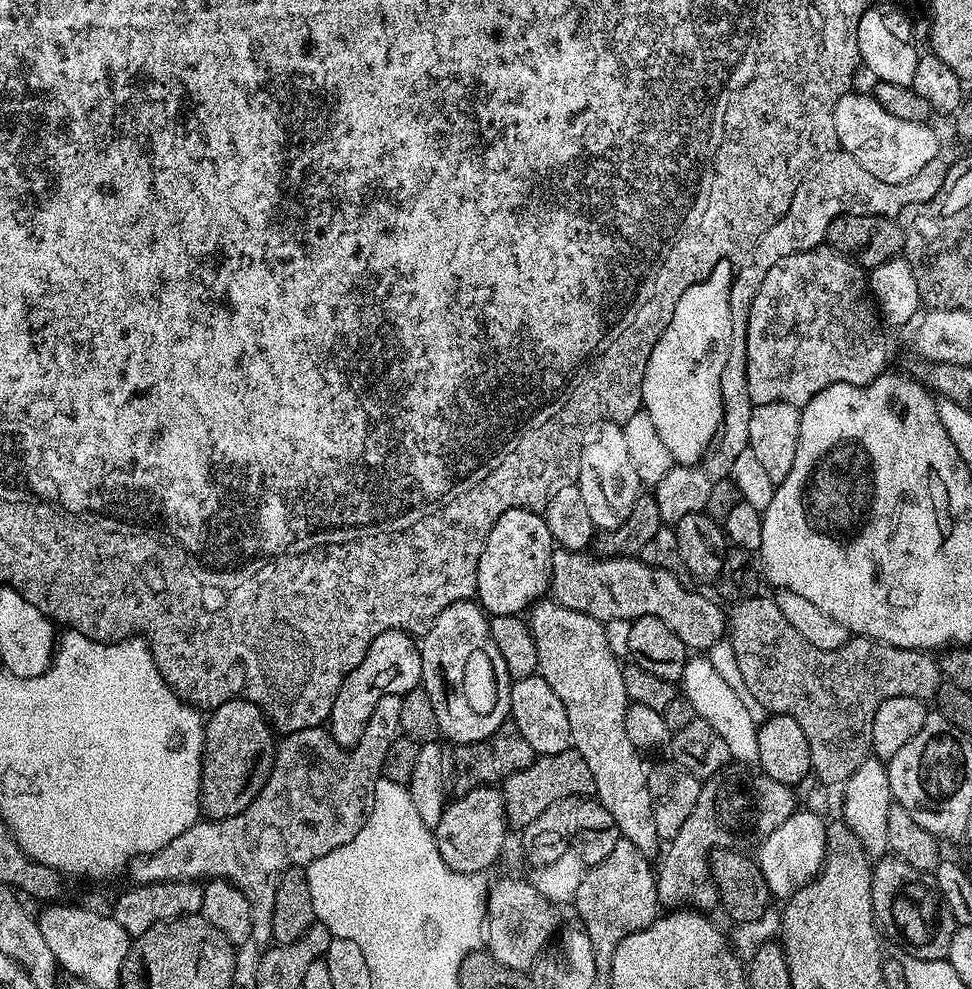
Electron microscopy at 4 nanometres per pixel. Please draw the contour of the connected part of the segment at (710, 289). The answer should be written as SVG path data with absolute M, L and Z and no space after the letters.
M720 260L705 280L690 286L678 298L670 326L666 326L650 354L650 362L646 362L642 408L650 414L658 438L662 438L676 464L699 464L719 437L724 422L720 379L732 341L728 291L733 275L733 261Z

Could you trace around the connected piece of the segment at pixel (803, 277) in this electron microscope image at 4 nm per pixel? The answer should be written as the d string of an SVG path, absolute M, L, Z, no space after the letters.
M821 246L811 248L809 252L799 252L793 256L782 258L773 266L770 274L766 274L766 278L762 278L762 287L758 289L758 294L754 298L754 306L750 306L750 314L748 315L748 325L746 326L746 378L748 379L748 393L753 405L786 402L787 404L803 406L810 402L810 398L814 398L814 394L826 390L826 386L869 384L870 381L877 380L889 367L888 340L884 337L883 330L885 331L882 327L882 317L870 295L870 280L865 269L860 268L850 258L846 258L837 248Z

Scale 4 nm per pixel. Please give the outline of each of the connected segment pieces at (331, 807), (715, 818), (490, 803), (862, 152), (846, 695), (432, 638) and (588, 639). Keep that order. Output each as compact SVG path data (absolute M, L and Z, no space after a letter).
M383 696L378 702L378 706L374 706L374 714L370 714L370 722L366 722L363 734L357 739L354 747L343 749L340 745L335 744L332 740L331 732L323 727L303 728L297 732L287 733L276 745L276 757L274 758L274 766L270 770L270 778L262 786L262 790L254 798L254 802L250 802L250 806L246 806L246 810L242 810L237 816L231 816L225 820L209 820L201 819L199 822L192 824L185 832L178 834L178 838L174 838L174 842L166 842L166 846L162 846L162 850L152 852L149 856L138 856L126 869L126 875L129 876L133 885L152 884L152 883L172 883L179 880L203 881L205 878L214 880L228 880L238 890L242 890L242 894L246 894L246 902L250 902L250 914L252 915L252 938L253 945L268 946L273 943L272 923L274 922L274 894L276 886L274 881L281 872L285 872L287 868L291 868L296 861L317 860L329 853L332 845L342 844L350 834L357 832L363 820L364 813L368 812L369 800L372 799L373 780L377 780L382 776L384 770L384 759L386 758L386 750L390 750L390 746L395 742L397 736L401 735L400 723L402 722L402 702L399 696Z
M729 762L725 768L718 770L713 776L707 777L700 785L700 793L698 794L698 802L694 802L694 810L690 810L690 818L686 818L686 823L682 826L682 830L678 830L678 834L674 834L672 840L667 841L666 847L663 849L662 855L658 860L658 867L655 869L656 874L656 889L658 890L658 898L660 899L661 905L668 910L695 910L697 912L702 912L705 914L711 913L711 908L714 910L720 908L720 895L716 889L715 884L710 882L710 873L708 871L708 858L714 848L731 848L737 842L735 840L740 840L744 836L744 831L747 828L752 828L752 832L757 838L763 838L769 836L771 832L776 829L782 822L786 822L786 818L791 816L793 812L797 811L798 804L796 804L796 796L791 787L786 784L779 784L773 780L769 780L767 776L760 774L757 775L755 771L752 773L753 769L751 767L745 766L739 762Z
M485 786L457 795L457 797L453 804L452 801L445 803L442 818L438 818L438 822L434 825L438 854L442 854L442 862L446 862L446 866L450 866L450 870L455 872L487 873L489 871L487 868L499 858L500 851L504 848L504 839L510 831L508 815L504 809L503 791L496 786Z
M849 94L838 102L834 110L834 130L838 130L839 147L849 152L858 162L858 166L870 170L874 178L882 178L882 182L901 184L914 178L914 174L918 174L918 170L922 170L926 162L934 162L934 158L941 155L940 136L932 129L931 123L919 124L918 122L906 122L903 118L894 118L894 114L882 110L882 106L878 106L878 102L871 95L856 95Z
M761 594L749 600L742 600L733 603L731 608L726 616L726 640L727 643L732 645L734 658L738 662L738 670L742 670L742 682L746 682L746 690L750 690L750 694L754 694L754 698L760 704L761 709L767 710L769 708L767 710L769 713L794 718L794 722L798 722L798 726L802 726L802 734L806 734L806 743L810 745L811 775L813 777L817 776L824 784L843 785L858 770L863 760L870 756L874 714L878 714L878 706L882 706L882 702L886 702L886 698L902 698L905 696L906 698L918 698L928 702L935 697L936 692L940 689L942 683L940 665L935 659L931 660L928 657L931 655L927 651L918 648L890 646L877 640L867 640L864 636L849 638L838 650L818 650L818 646L810 646L810 642L806 642L806 638L802 638L802 634L798 634L798 630L794 630L794 626L790 626L790 622L786 622L786 617L782 614L782 610L778 610L775 599L771 595Z
M475 599L459 600L446 606L446 610L442 610L438 618L434 618L430 630L423 633L418 644L422 662L420 679L424 693L430 698L430 706L434 706L441 737L445 741L453 740L453 745L456 746L486 739L505 727L510 716L512 680L506 670L506 662L502 662L502 654L498 654L498 646L494 646L488 622L489 617Z
M552 598L533 604L527 621L538 646L538 675L550 682L550 690L554 690L554 694L562 698L562 706L566 706L572 747L586 758L586 766L590 766L590 774L594 774L595 799L614 814L614 822L623 839L634 842L644 856L655 857L662 841L658 826L654 826L648 768L642 752L626 734L630 701L626 682L622 682L624 670L621 661L610 650L610 642L606 642L604 624L590 614L570 610Z

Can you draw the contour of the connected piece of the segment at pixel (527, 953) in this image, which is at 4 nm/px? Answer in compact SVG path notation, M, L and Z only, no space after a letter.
M500 880L488 889L488 903L486 905L486 948L502 966L524 972L531 969L536 959L545 948L553 943L558 932L556 924L557 905L547 900L540 893L535 883L527 884L524 880Z

